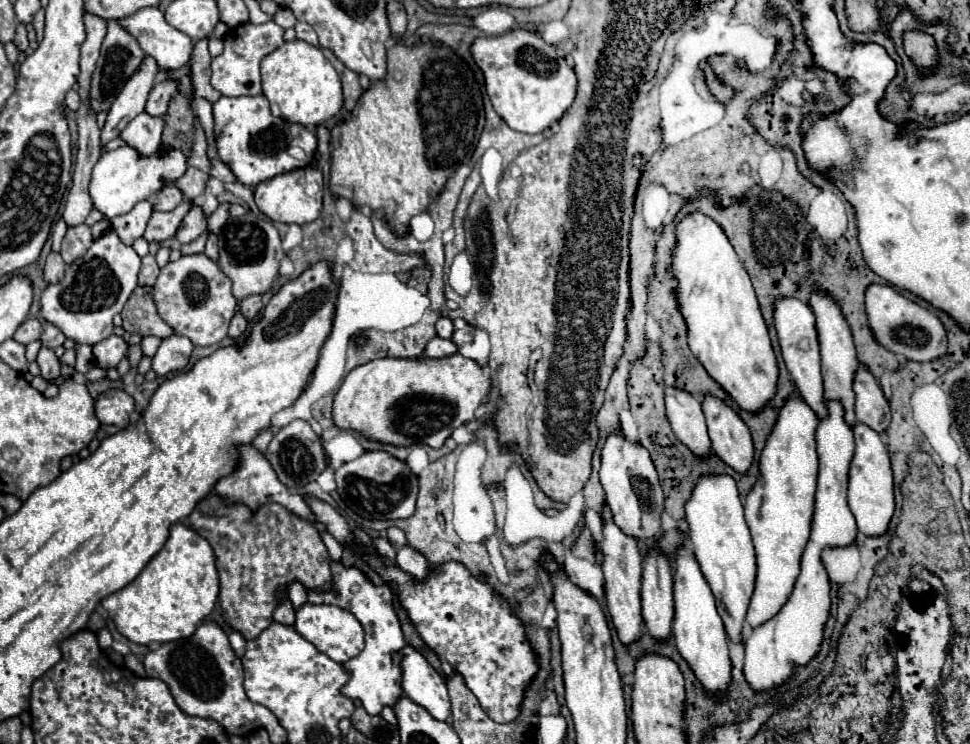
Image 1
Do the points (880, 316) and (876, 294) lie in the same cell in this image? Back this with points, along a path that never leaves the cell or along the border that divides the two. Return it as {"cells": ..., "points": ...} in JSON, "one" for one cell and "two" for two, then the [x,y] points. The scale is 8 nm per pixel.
{"cells":"one","points":[[874,305]]}

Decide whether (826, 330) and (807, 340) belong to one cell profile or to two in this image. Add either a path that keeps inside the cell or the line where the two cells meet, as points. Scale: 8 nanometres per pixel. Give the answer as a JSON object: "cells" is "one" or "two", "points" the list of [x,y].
{"cells":"two","points":[[808,302],[809,307],[813,310],[813,315],[815,315],[815,327],[817,328],[822,363],[824,400],[826,401]]}

